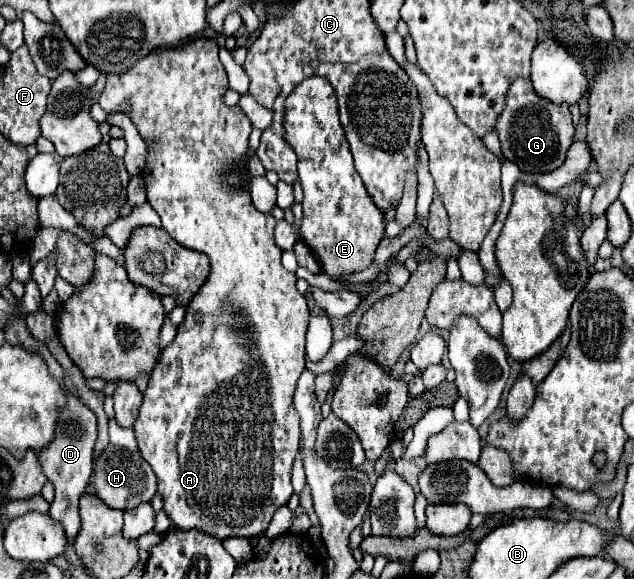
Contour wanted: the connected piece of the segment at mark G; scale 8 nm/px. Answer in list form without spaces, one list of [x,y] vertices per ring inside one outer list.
[[[517,77],[505,95],[505,107],[497,117],[495,133],[499,135],[505,159],[515,161],[523,173],[549,173],[565,163],[575,129],[571,123],[569,105],[555,105],[547,99],[541,99],[533,91],[529,79]]]

